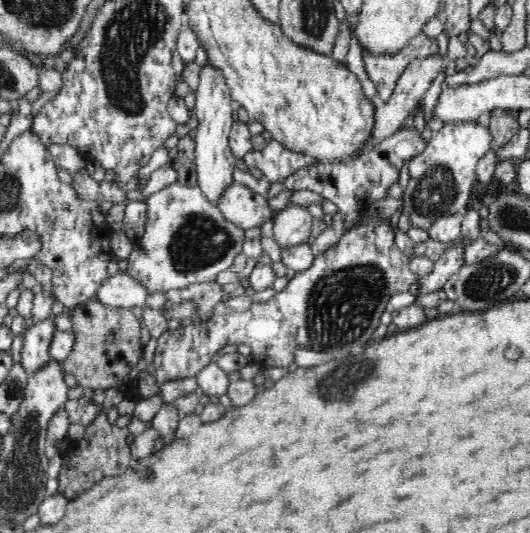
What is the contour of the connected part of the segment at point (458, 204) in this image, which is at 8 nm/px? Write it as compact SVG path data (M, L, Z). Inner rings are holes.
M484 120L446 122L440 131L433 132L422 153L408 161L410 179L402 199L412 224L429 231L439 217L466 211L475 185L478 161L493 146L494 136Z

